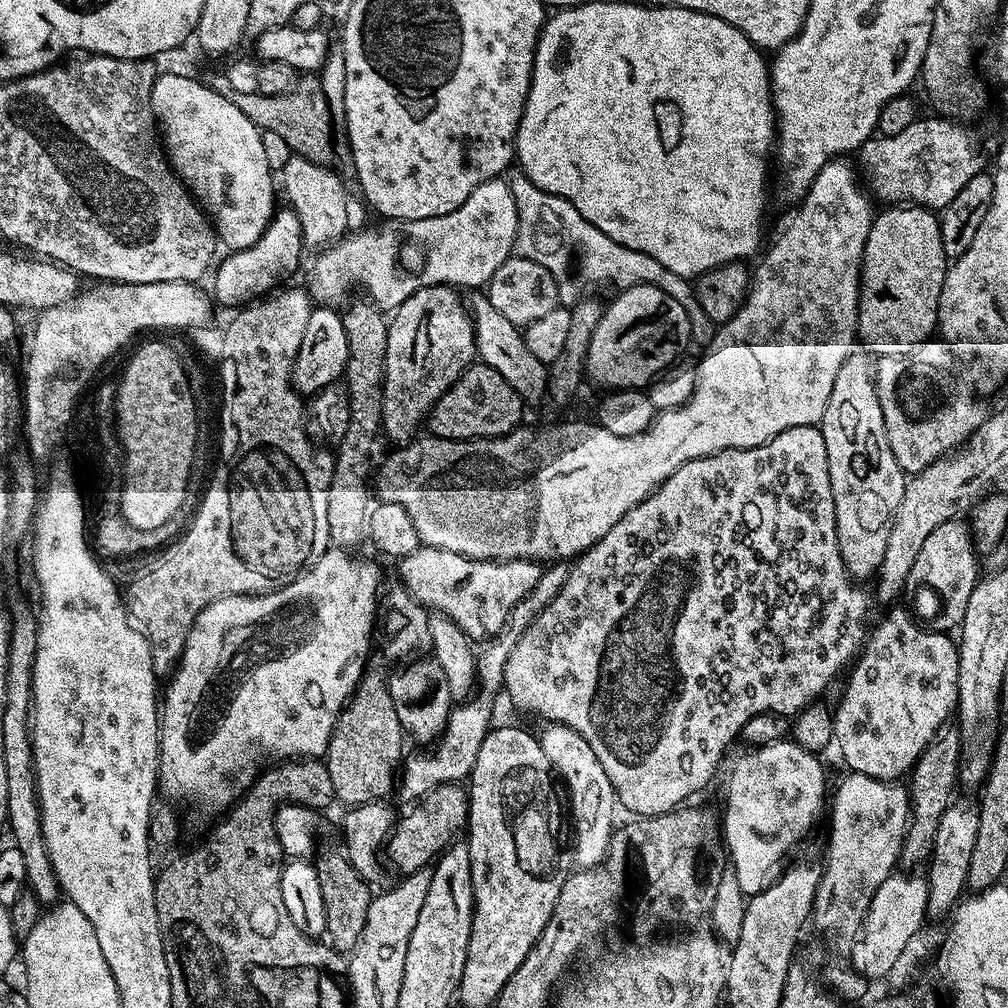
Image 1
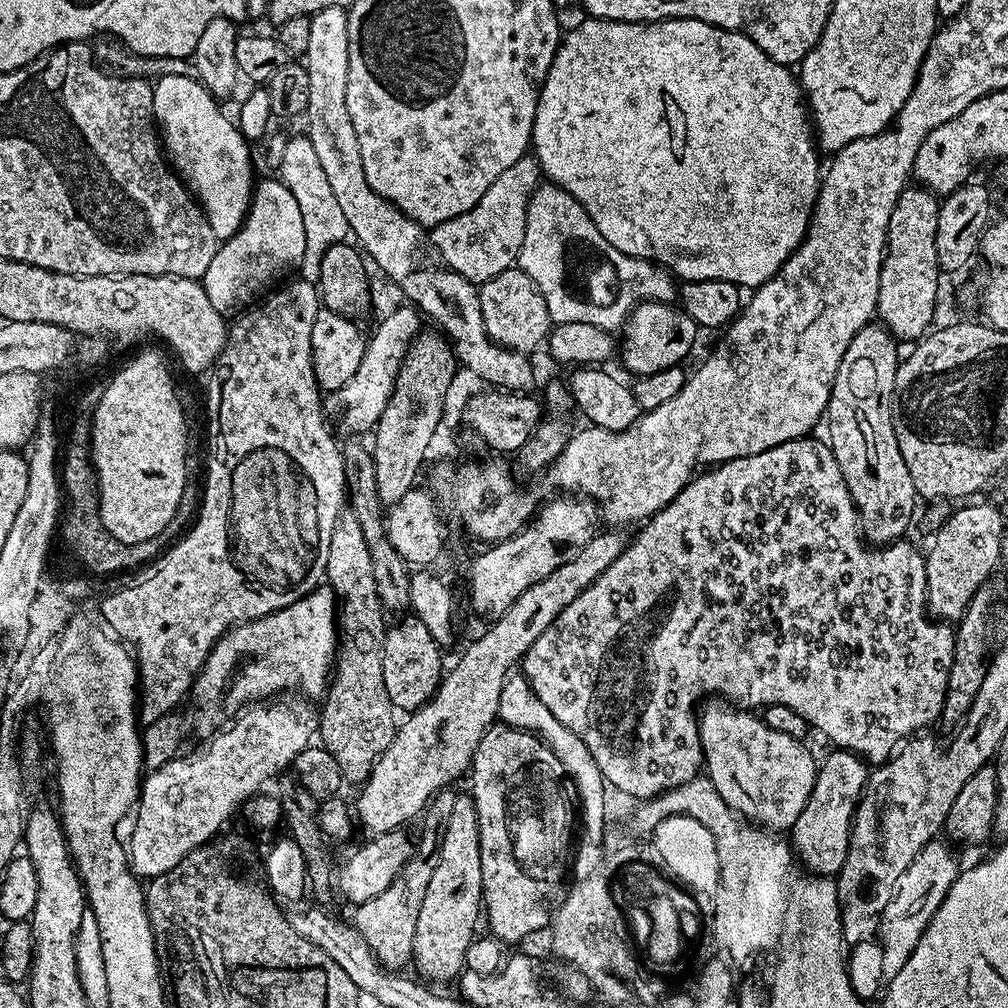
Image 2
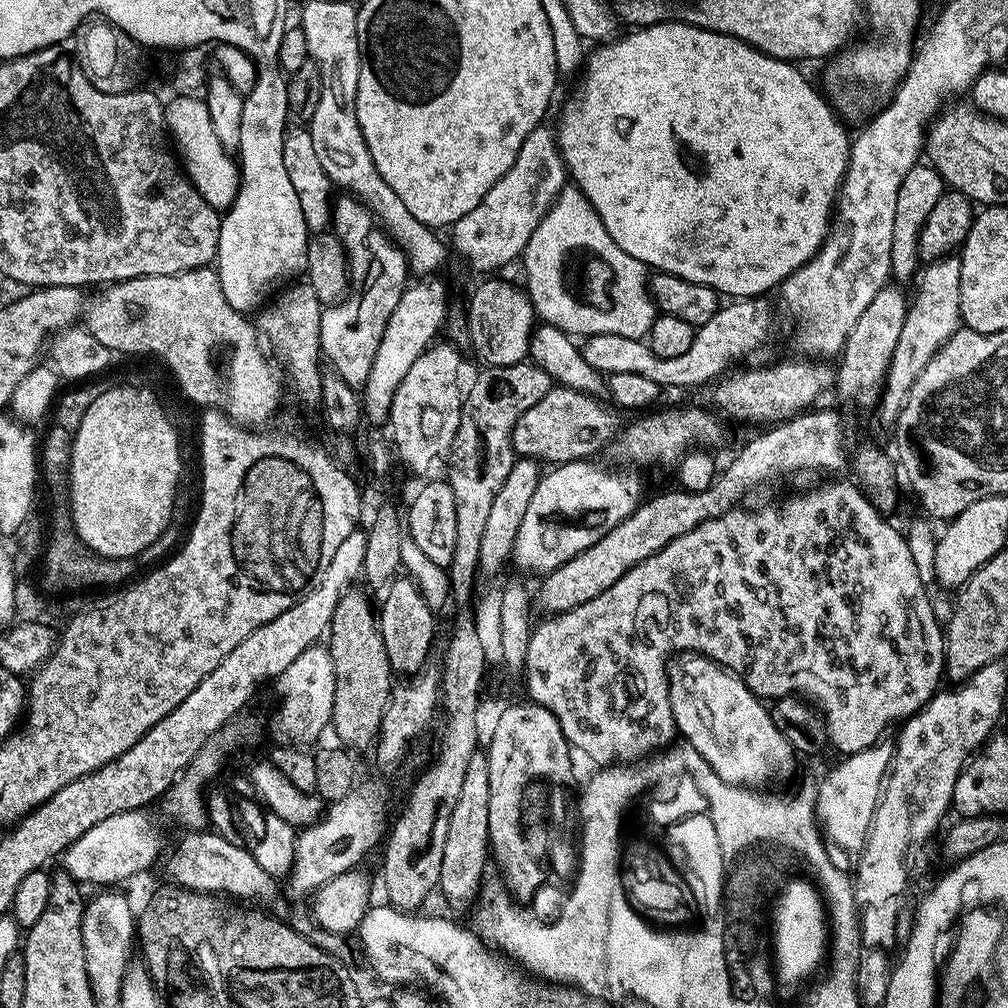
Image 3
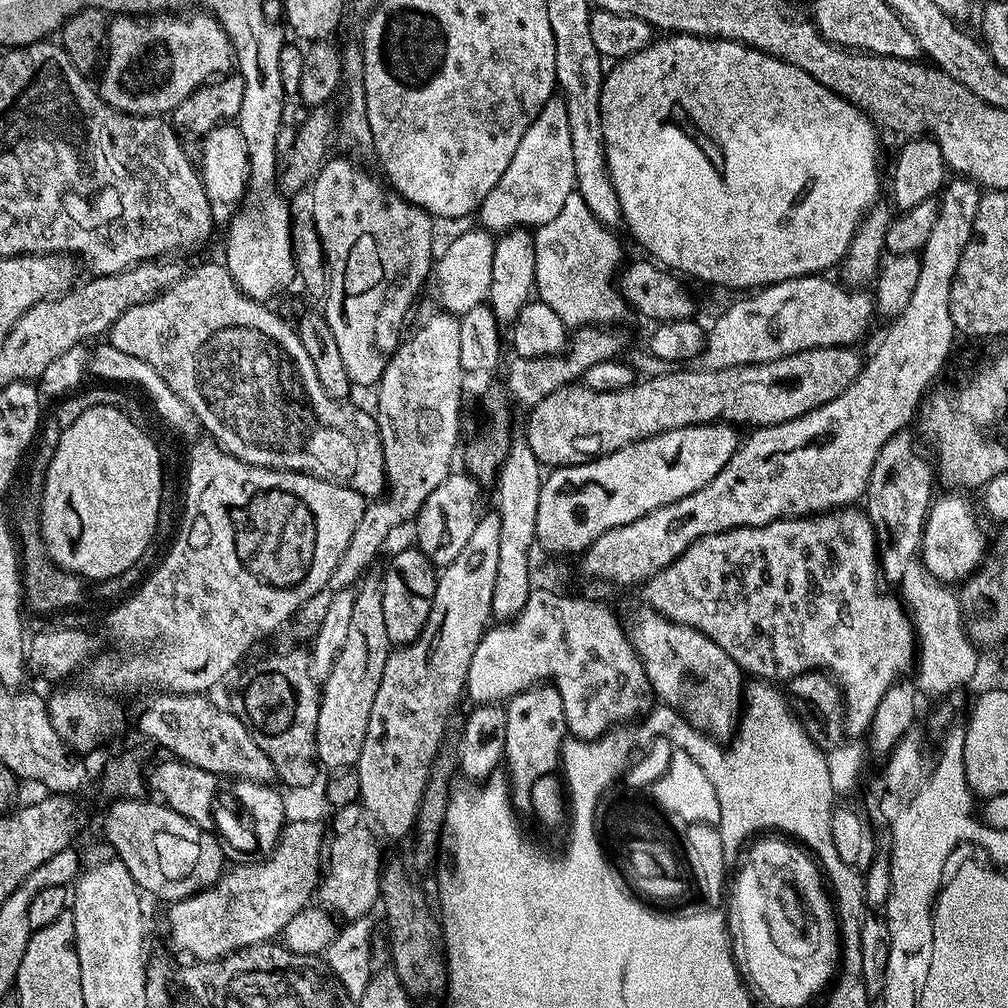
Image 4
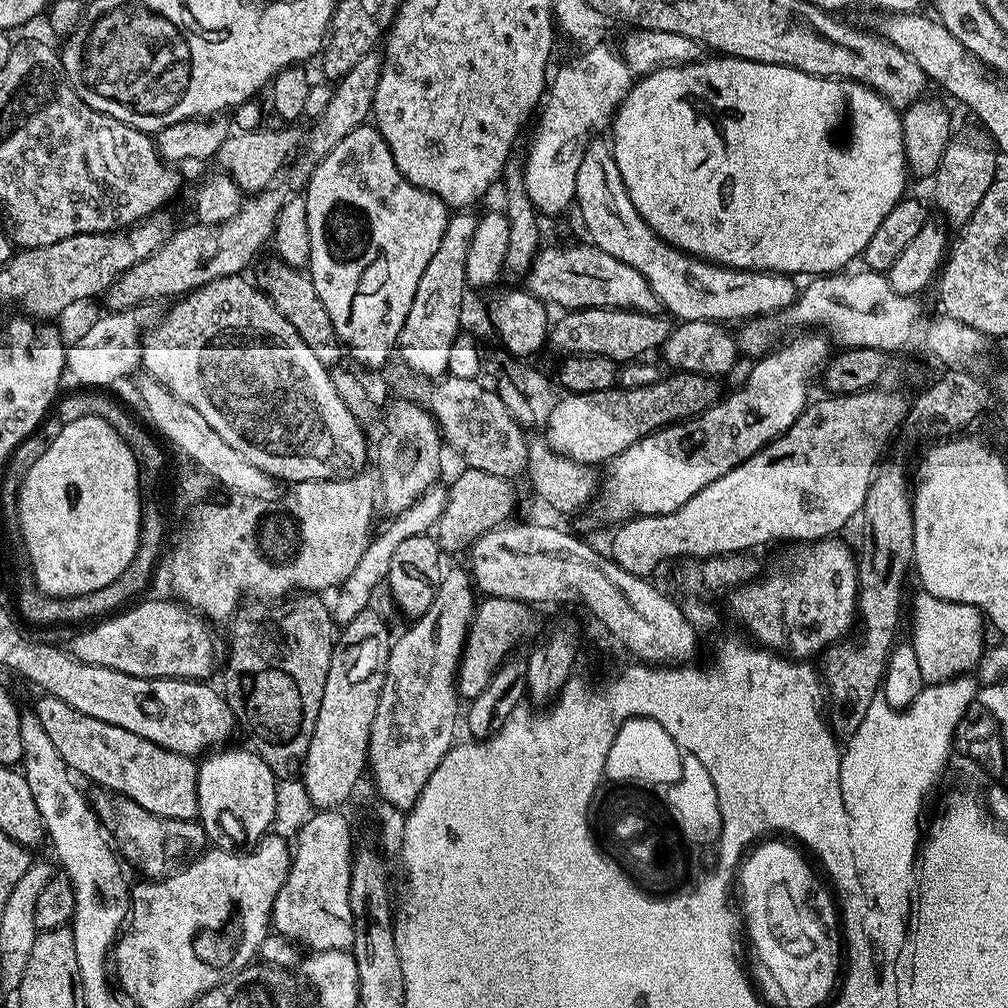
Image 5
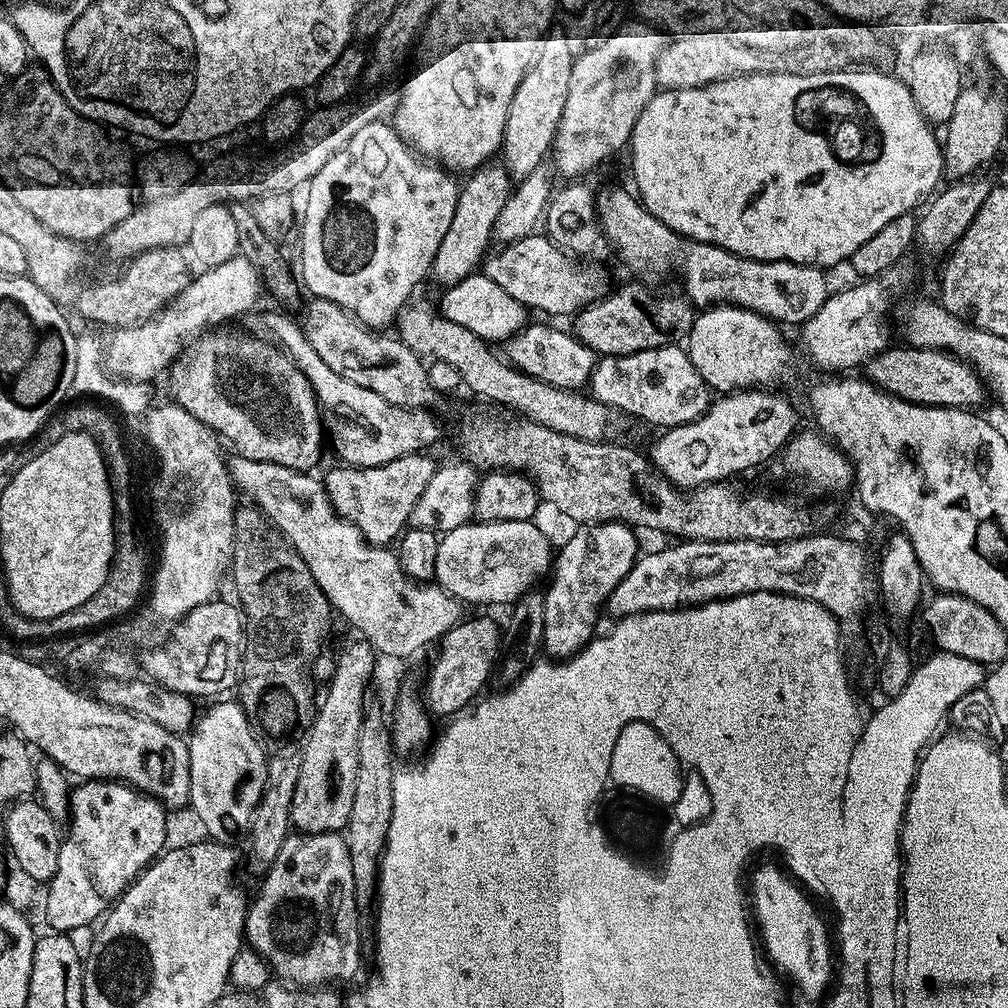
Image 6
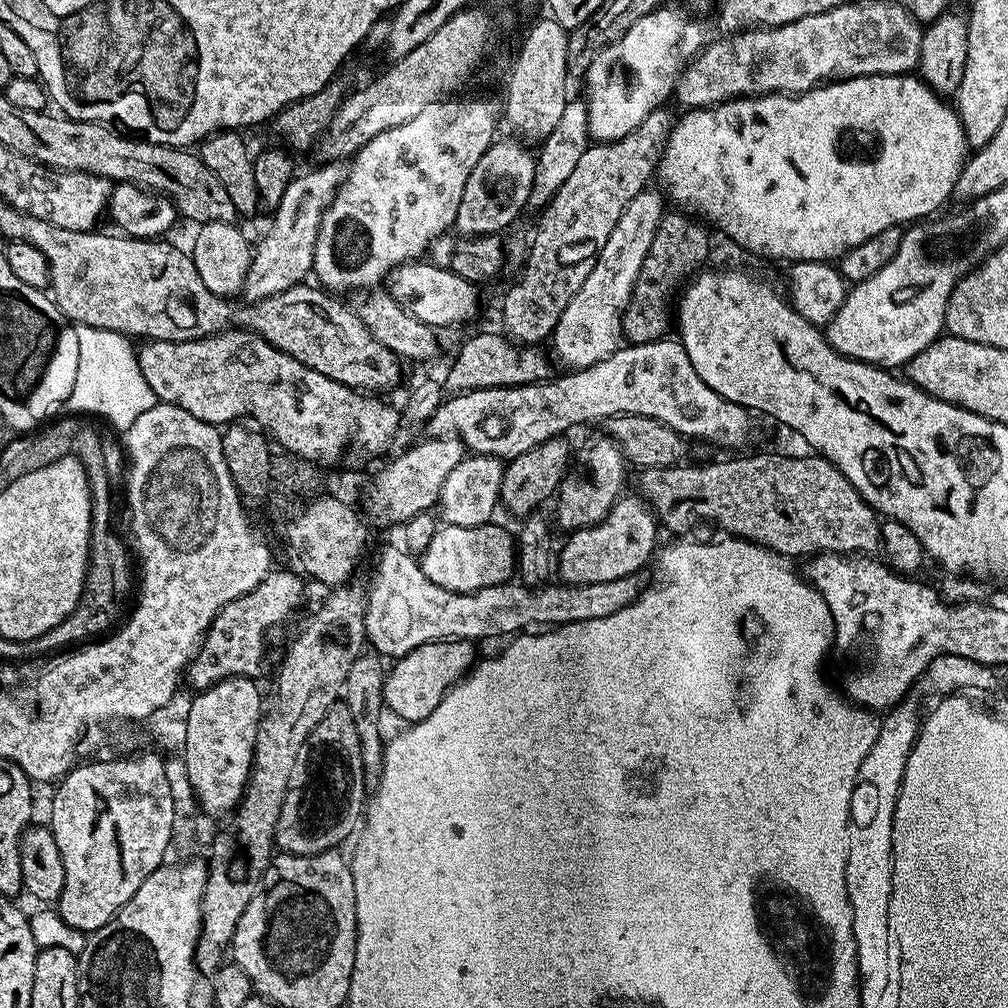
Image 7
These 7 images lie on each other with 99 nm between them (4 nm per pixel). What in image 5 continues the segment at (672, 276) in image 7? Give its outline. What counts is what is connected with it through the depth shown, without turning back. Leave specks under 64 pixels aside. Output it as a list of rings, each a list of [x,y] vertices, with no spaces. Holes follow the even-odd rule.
[[[574,308],[563,313],[550,332],[550,344],[560,354],[605,356],[617,362],[636,362],[647,352],[663,349],[674,331],[671,319],[660,314],[631,312],[625,308]]]

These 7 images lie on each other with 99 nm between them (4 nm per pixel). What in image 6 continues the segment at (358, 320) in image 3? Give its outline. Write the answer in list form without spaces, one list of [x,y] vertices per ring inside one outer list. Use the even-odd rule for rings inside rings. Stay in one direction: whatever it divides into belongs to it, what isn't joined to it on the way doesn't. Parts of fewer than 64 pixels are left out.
[[[379,120],[362,126],[362,130],[308,181],[307,192],[308,201],[304,208],[302,204],[302,219],[298,224],[298,276],[303,287],[307,291],[309,288],[317,300],[329,300],[342,306],[367,328],[384,330],[387,324],[388,327],[395,325],[397,316],[413,299],[412,291],[431,273],[434,254],[438,254],[438,246],[442,246],[446,230],[450,230],[460,193],[457,177],[439,163],[416,155],[391,123]]]

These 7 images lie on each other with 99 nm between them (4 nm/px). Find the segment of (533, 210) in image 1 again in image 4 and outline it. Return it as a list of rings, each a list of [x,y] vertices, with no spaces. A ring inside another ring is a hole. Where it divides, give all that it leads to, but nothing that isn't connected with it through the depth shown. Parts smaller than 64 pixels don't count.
[[[574,190],[555,218],[534,232],[535,295],[569,329],[585,328],[588,324],[616,326],[630,309],[620,294],[617,276],[622,268],[620,244],[607,227],[592,216],[586,202]]]

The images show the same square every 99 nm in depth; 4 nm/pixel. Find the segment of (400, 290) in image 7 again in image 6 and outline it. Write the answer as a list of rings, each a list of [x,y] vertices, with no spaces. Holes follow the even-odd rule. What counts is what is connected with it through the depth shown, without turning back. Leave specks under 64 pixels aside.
[[[482,274],[468,276],[462,282],[444,288],[442,294],[444,297],[441,298],[440,304],[438,303],[440,315],[450,322],[458,322],[458,326],[466,326],[466,330],[489,342],[503,342],[516,336],[530,320],[529,309],[525,308],[522,302],[510,298],[510,294],[502,290],[502,286],[495,285],[490,282],[490,278]]]

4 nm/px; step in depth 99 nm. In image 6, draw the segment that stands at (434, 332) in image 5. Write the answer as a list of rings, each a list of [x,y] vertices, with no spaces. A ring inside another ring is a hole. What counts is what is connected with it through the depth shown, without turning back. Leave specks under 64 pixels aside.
[[[489,162],[483,168],[476,169],[465,180],[468,181],[459,185],[460,193],[454,206],[454,218],[450,221],[450,230],[446,230],[446,238],[442,238],[442,246],[438,246],[438,254],[434,254],[430,273],[431,279],[436,279],[444,288],[462,282],[481,267],[490,248],[488,243],[493,243],[494,240],[494,222],[498,222],[502,206],[506,206],[514,191],[511,177],[496,162]]]

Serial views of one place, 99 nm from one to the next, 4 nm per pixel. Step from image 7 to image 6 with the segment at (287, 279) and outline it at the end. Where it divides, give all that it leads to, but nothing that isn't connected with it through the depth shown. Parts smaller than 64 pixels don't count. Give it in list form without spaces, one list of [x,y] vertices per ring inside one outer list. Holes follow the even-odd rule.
[[[235,255],[232,259],[220,264],[217,268],[209,268],[201,271],[201,276],[189,281],[182,290],[182,294],[175,296],[170,304],[150,320],[143,320],[141,324],[129,324],[126,328],[117,328],[111,333],[108,344],[103,345],[102,359],[104,367],[113,377],[122,380],[134,380],[137,382],[152,382],[155,376],[160,376],[169,371],[172,361],[184,351],[186,345],[195,340],[205,330],[220,326],[223,320],[230,320],[234,316],[240,316],[243,312],[251,313],[256,303],[262,296],[262,277],[260,271],[252,265],[245,256]]]

